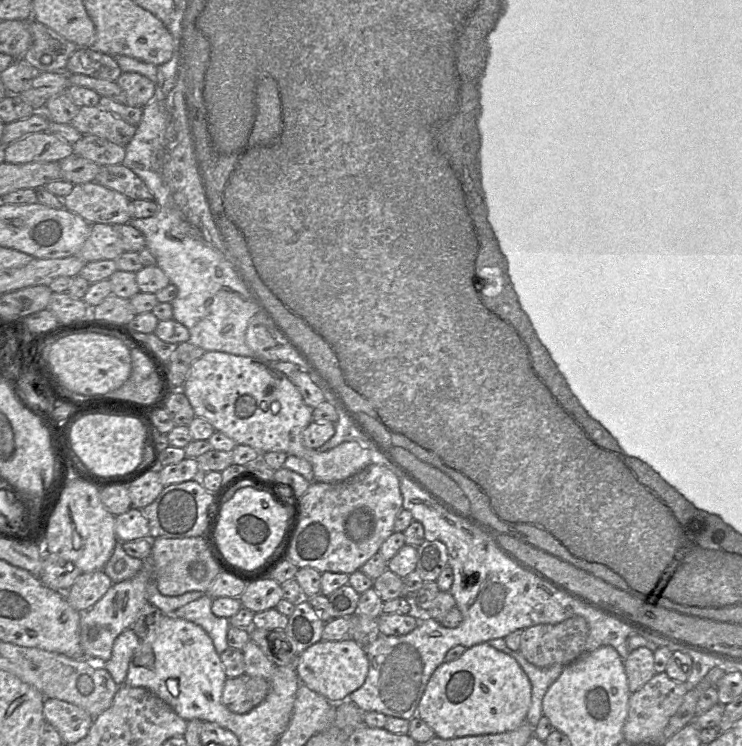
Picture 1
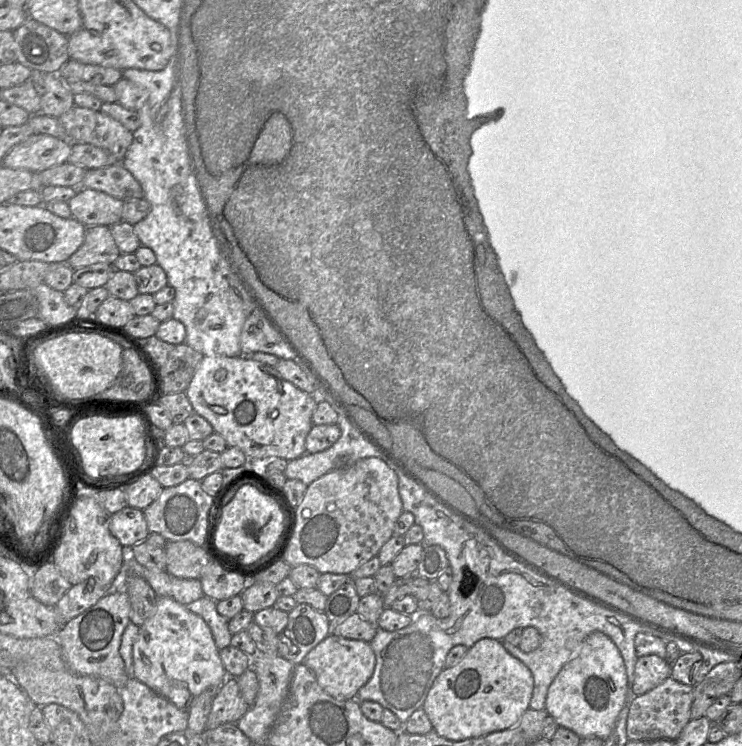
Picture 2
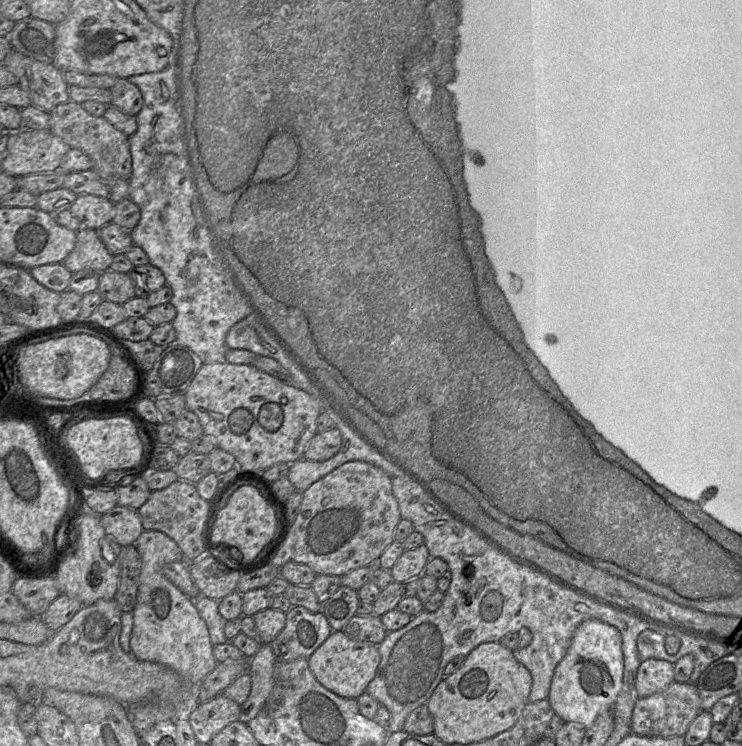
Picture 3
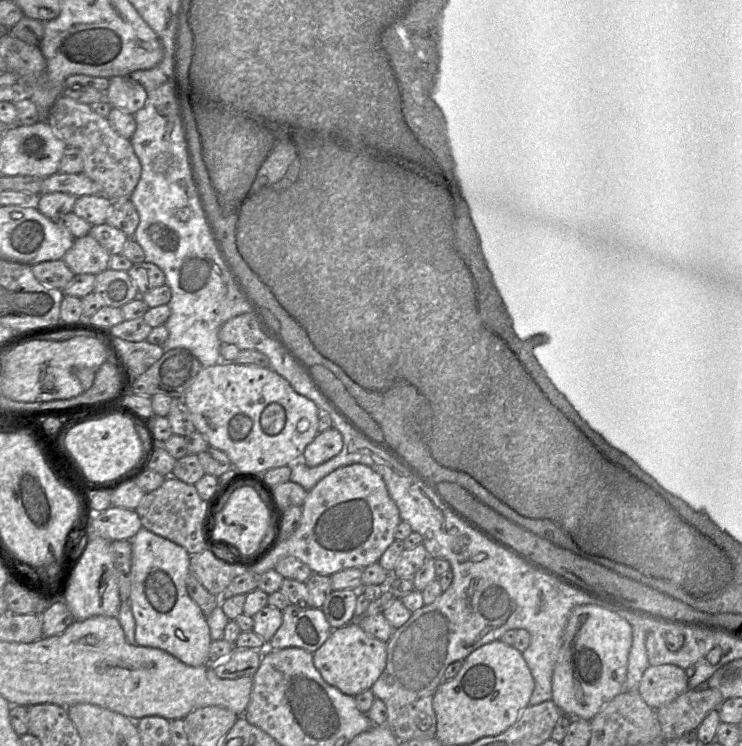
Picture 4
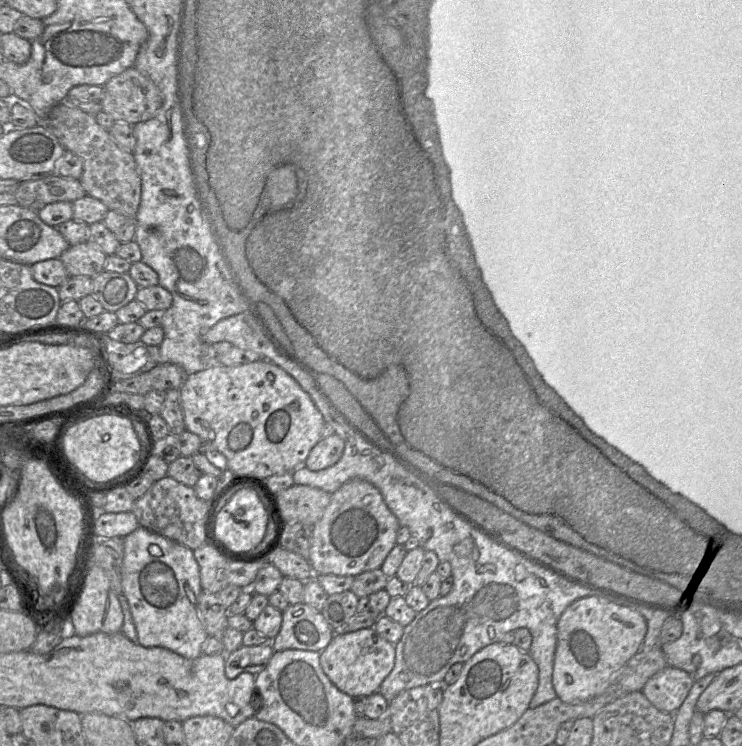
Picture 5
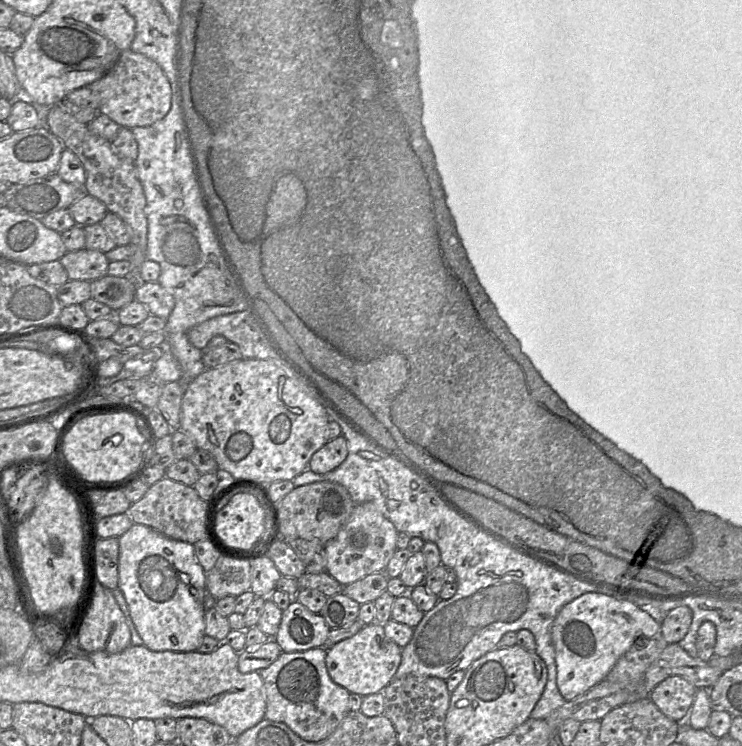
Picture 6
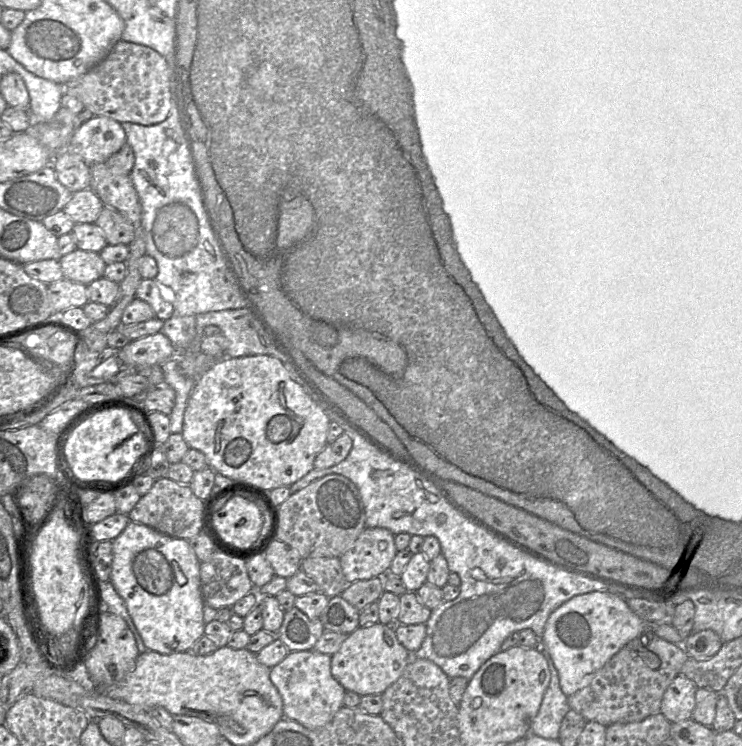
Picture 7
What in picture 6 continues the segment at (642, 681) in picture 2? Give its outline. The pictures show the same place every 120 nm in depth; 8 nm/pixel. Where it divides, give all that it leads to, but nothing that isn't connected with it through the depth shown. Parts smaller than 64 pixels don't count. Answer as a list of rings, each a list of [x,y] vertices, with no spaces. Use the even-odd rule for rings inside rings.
[[[670,676],[660,682],[649,695],[650,700],[667,717],[686,723],[698,689],[681,676]]]

